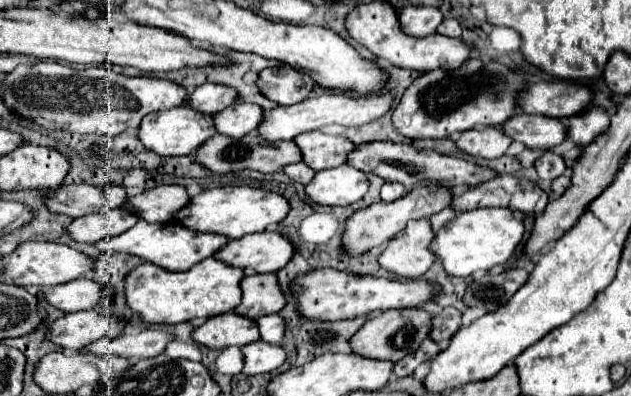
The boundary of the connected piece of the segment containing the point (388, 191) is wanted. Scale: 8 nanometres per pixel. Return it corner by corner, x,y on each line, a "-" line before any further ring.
383,184
383,188
381,188
381,200
393,202
393,200
397,200
401,196
403,196
403,186
399,186
399,184

